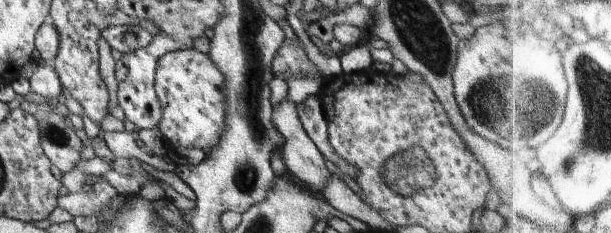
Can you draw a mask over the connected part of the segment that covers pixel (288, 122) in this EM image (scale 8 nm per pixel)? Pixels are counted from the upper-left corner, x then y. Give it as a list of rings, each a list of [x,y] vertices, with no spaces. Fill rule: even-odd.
[[[287,98],[281,101],[280,105],[272,109],[272,121],[277,132],[283,137],[280,148],[283,162],[287,166],[287,175],[298,181],[303,187],[307,187],[309,191],[321,194],[331,174],[327,170],[323,155],[304,131],[296,113],[296,105],[289,102]]]

